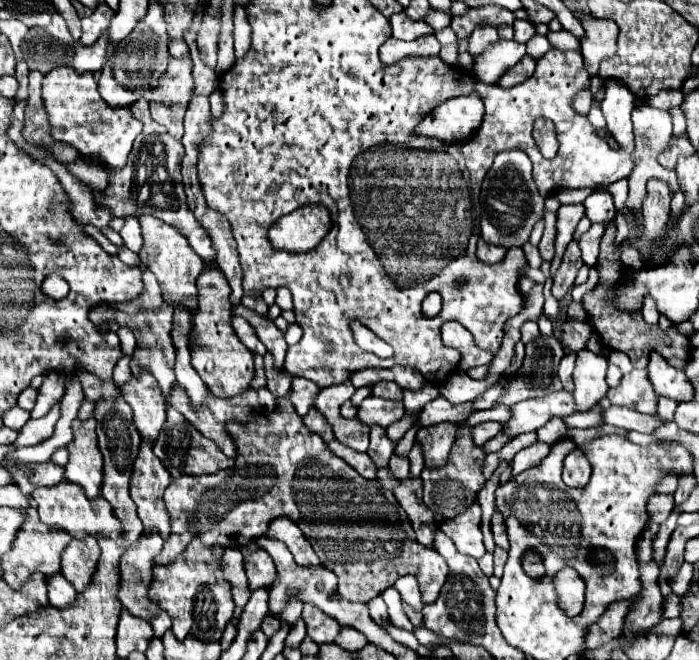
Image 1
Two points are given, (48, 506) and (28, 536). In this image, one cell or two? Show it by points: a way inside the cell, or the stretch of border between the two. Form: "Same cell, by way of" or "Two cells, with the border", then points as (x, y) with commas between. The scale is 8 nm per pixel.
Two cells, with the border (30, 498), (36, 501), (38, 514), (43, 523), (62, 529), (65, 533), (71, 535), (72, 538)

